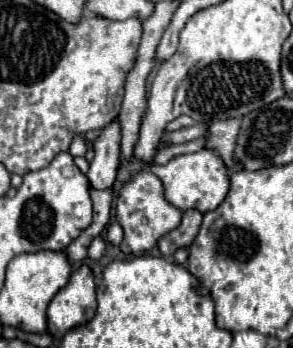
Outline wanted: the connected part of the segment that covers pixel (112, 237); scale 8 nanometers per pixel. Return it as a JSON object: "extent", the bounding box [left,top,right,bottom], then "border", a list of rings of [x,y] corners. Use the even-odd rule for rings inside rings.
{"extent":[107,221,123,246],"border":[[[116,221],[110,223],[109,226],[107,228],[107,242],[119,246],[123,240],[123,229]]]}

